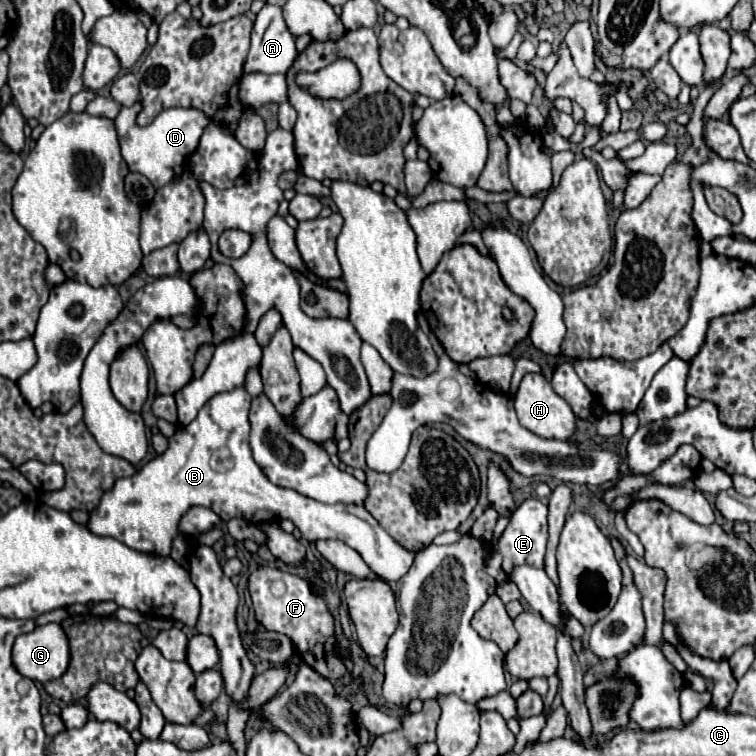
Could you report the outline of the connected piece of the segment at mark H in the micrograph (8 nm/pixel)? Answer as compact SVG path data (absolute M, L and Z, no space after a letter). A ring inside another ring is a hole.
M528 373L520 387L518 393L514 397L514 405L516 405L516 413L518 413L518 421L522 427L526 427L528 431L532 431L538 437L544 439L558 439L558 441L568 441L574 433L576 433L576 415L572 411L572 407L554 393L552 385L544 379L544 375L538 373Z

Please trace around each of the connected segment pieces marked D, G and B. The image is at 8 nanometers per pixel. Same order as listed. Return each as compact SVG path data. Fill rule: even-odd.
M134 103L132 107L122 107L120 115L114 119L116 123L116 131L118 131L118 141L120 141L120 149L122 149L122 157L128 163L130 171L142 173L144 177L148 177L148 181L160 189L164 187L164 183L170 183L176 175L182 173L182 165L184 161L196 151L198 141L206 129L206 125L210 123L210 119L194 107L170 107L160 111L152 123L140 127L136 123L136 115L142 111L142 103Z
M58 623L38 625L14 641L12 661L20 675L46 683L58 679L68 667L66 635Z
M244 389L214 395L190 425L176 429L162 455L156 455L132 477L118 479L112 491L104 493L100 507L90 513L88 529L96 535L114 537L136 551L164 557L170 555L172 541L180 535L178 521L194 505L214 509L222 521L238 517L254 525L266 523L270 513L274 519L290 519L300 529L302 539L310 543L320 539L344 541L362 555L380 579L398 581L410 569L414 555L400 547L362 505L326 505L270 483L248 445L250 403L252 397Z

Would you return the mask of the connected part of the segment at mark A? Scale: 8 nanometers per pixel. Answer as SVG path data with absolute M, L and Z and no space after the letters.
M266 3L254 21L244 73L286 73L296 55L294 37L284 23L282 9Z

